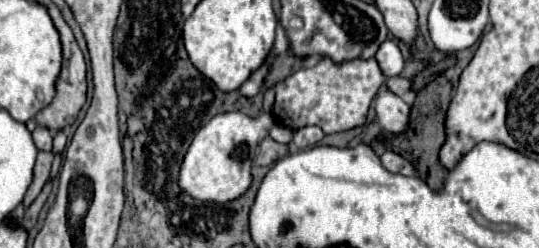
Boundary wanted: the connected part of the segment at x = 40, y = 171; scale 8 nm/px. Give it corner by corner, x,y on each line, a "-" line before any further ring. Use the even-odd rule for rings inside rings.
40,151
40,153
38,153
38,159
36,159
36,165
34,165
32,185
28,187
28,193
26,193
24,201
22,201
24,207
30,207
32,201
40,195
46,179
50,177
50,167
52,167
52,153

